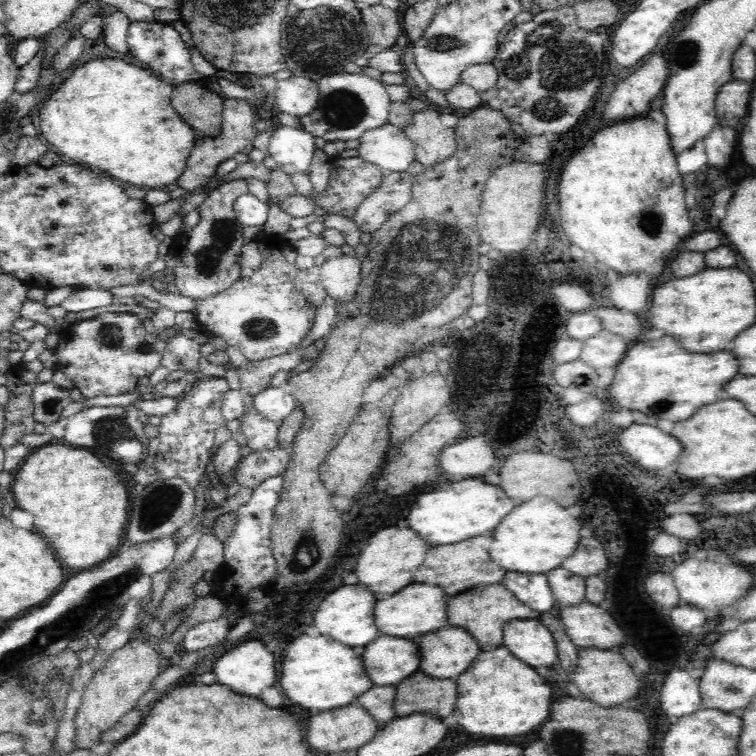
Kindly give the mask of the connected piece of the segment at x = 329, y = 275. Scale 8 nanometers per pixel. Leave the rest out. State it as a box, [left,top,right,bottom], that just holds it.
[320,254,361,302]

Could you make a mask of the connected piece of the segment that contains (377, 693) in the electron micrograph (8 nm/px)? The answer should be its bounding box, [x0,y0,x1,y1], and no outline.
[355,685,396,724]

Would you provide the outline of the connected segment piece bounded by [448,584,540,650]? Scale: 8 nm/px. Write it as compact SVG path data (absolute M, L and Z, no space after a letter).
M504 584L480 585L448 600L450 624L466 628L470 635L474 636L474 640L478 640L478 645L482 650L504 646L502 636L504 636L506 622L514 619L536 619L539 614L538 611L534 611L518 601Z

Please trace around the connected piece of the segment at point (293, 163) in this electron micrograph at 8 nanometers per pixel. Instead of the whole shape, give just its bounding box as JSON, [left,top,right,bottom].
[263,124,316,174]

